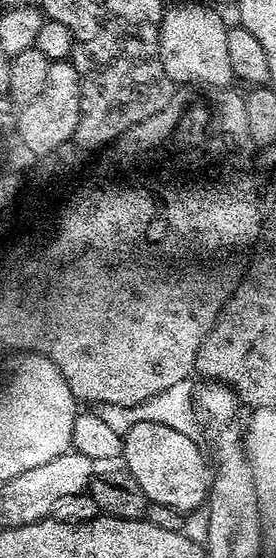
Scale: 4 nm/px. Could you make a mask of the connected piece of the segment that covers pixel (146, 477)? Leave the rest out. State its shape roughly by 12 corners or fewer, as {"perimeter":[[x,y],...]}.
{"perimeter":[[135,423],[124,469],[149,503],[186,516],[215,477],[197,443]]}

